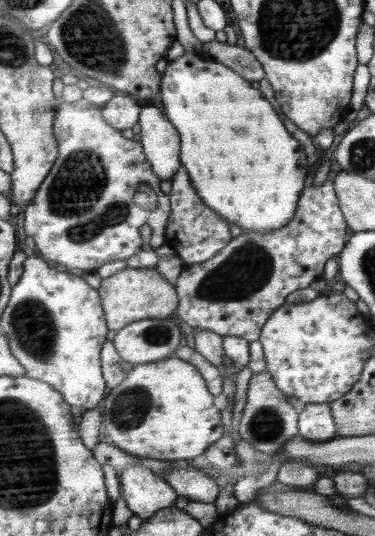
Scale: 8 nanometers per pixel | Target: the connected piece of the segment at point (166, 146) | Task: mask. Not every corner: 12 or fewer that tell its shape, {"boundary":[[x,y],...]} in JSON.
{"boundary":[[145,103],[141,142],[160,179],[179,172],[179,134]]}

